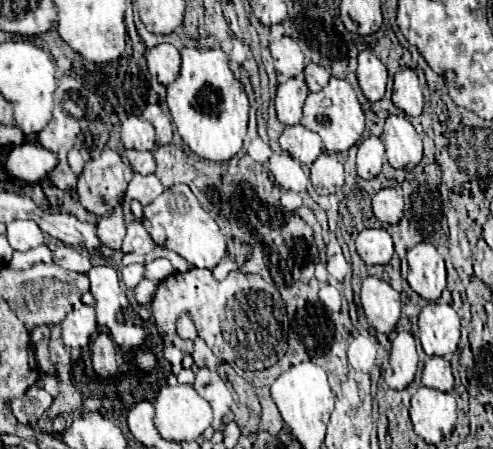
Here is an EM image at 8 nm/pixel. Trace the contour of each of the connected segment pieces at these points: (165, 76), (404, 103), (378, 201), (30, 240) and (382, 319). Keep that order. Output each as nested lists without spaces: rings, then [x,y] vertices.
[[[157,44],[155,48],[147,50],[145,58],[149,74],[161,84],[167,86],[171,84],[171,80],[175,80],[175,76],[179,76],[181,56],[173,44]]]
[[[401,68],[395,74],[393,104],[409,116],[419,116],[423,110],[423,90],[417,74],[411,68]]]
[[[383,188],[373,196],[373,214],[387,224],[397,224],[403,216],[403,196],[395,188]]]
[[[13,220],[7,224],[7,240],[13,250],[27,252],[43,244],[43,232],[33,220]]]
[[[369,276],[361,286],[361,306],[365,310],[367,322],[383,334],[395,330],[395,324],[401,314],[399,292],[393,290],[385,280]]]

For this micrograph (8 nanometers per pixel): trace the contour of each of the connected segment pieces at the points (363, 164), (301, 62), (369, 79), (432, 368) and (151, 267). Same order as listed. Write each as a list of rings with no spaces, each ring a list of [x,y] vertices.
[[[369,136],[361,142],[357,152],[357,174],[361,178],[373,178],[381,172],[385,162],[385,144],[379,136]]]
[[[283,36],[277,42],[271,42],[271,56],[275,60],[275,70],[283,76],[301,76],[303,68],[305,68],[305,56],[299,48],[299,44],[289,38]]]
[[[371,52],[359,54],[359,68],[357,68],[357,80],[363,90],[363,94],[377,102],[385,96],[385,84],[387,84],[387,68],[385,64]]]
[[[431,356],[425,366],[423,366],[423,384],[441,392],[451,392],[453,390],[453,374],[451,374],[451,364],[447,358],[441,356]]]
[[[157,258],[153,262],[147,262],[145,264],[145,278],[153,280],[155,284],[163,282],[167,276],[171,276],[175,270],[171,266],[171,262],[167,258]]]

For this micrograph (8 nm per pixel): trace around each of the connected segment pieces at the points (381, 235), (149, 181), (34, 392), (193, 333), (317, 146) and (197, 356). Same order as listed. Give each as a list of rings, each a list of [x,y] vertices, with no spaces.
[[[367,228],[357,236],[357,252],[365,264],[387,264],[393,256],[393,240],[383,228]]]
[[[135,174],[133,180],[129,182],[127,198],[135,198],[145,206],[145,204],[151,204],[161,192],[163,192],[163,186],[155,174],[149,174],[149,176]]]
[[[33,386],[27,390],[23,398],[13,400],[11,408],[21,424],[35,424],[45,414],[45,410],[51,406],[52,402],[53,398],[49,393],[43,388]]]
[[[183,313],[177,321],[177,332],[180,337],[194,341],[197,337],[197,331],[190,316]]]
[[[303,124],[287,126],[279,138],[279,144],[295,160],[299,160],[301,164],[307,164],[307,166],[313,164],[317,160],[317,156],[323,152],[321,138],[315,132],[311,132],[309,128],[305,128]]]
[[[201,338],[195,340],[195,352],[193,352],[191,356],[193,356],[193,360],[195,360],[195,364],[197,364],[199,368],[203,368],[203,366],[207,366],[207,368],[217,368],[217,358],[215,358],[215,354],[211,352],[211,348],[209,348]]]

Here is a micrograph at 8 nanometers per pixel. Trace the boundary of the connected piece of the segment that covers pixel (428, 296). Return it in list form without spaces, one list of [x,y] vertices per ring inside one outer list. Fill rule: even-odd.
[[[421,242],[407,250],[407,282],[425,300],[437,300],[445,290],[445,262],[433,244]]]

